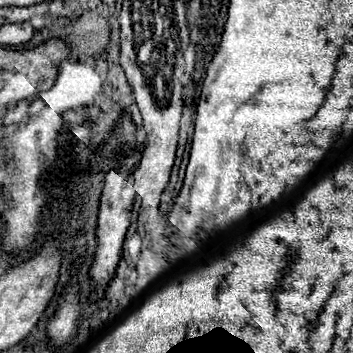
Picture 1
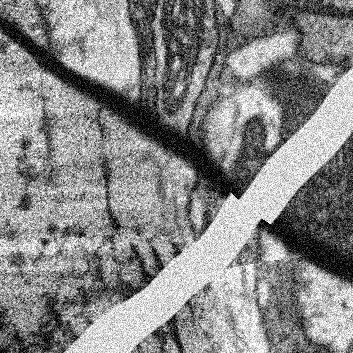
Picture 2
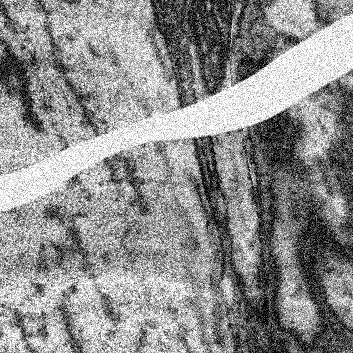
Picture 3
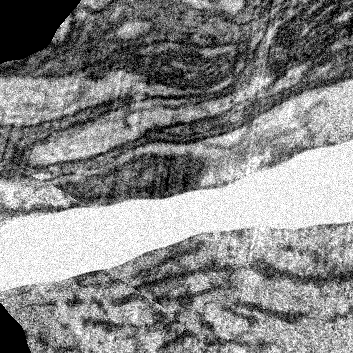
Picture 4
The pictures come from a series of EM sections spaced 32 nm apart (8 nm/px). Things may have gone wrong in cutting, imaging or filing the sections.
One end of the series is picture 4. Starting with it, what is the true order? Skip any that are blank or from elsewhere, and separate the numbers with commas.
4, 1, 3, 2

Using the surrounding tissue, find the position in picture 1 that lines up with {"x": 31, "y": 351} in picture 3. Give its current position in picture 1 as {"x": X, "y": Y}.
{"x": 328, "y": 299}

